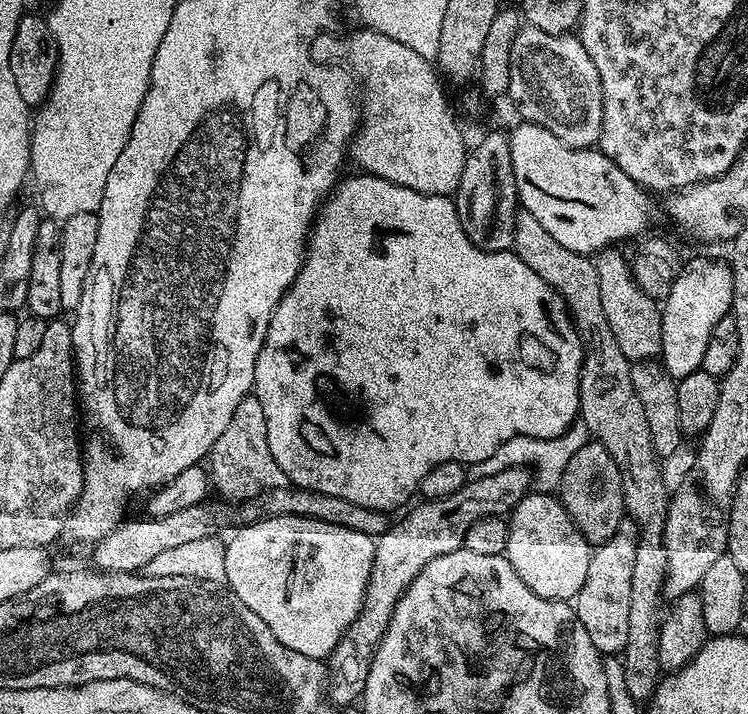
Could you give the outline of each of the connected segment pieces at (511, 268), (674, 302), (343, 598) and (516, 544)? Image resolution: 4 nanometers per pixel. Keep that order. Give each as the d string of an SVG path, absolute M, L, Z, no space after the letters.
M356 175L360 176L352 176L349 180L341 179L319 205L310 229L310 251L305 255L300 273L296 275L296 283L278 302L278 306L270 318L270 326L266 330L262 350L258 350L258 362L254 366L252 386L258 402L262 402L262 414L266 414L266 438L270 442L270 454L274 454L274 462L278 462L278 466L282 466L282 470L295 487L314 490L322 494L334 494L338 498L346 498L346 502L358 502L358 506L388 512L393 510L392 508L398 507L400 500L407 498L408 492L415 493L419 489L422 478L426 478L426 474L430 474L430 470L434 470L440 464L451 460L465 466L477 464L483 459L490 458L490 454L494 454L494 450L498 450L498 446L502 446L515 436L529 436L530 438L558 438L561 436L580 415L580 371L584 365L584 347L576 333L576 325L572 323L572 315L564 307L564 299L550 285L542 282L542 278L538 278L538 274L534 274L534 270L530 270L530 266L526 266L526 262L522 262L522 258L518 258L515 251L487 252L474 246L470 242L470 238L466 238L466 230L462 230L456 201L452 196L427 196L418 190L410 190L406 186L392 184L377 176Z
M702 256L692 259L689 263L687 261L681 267L679 278L671 287L670 294L663 301L661 309L663 346L660 358L664 368L675 380L701 369L711 331L724 316L731 313L732 267L727 261L720 260Z
M275 516L265 520L256 520L253 524L237 527L233 532L236 533L233 534L232 541L230 539L227 541L225 550L226 584L230 591L239 600L246 602L246 606L250 606L250 610L254 610L254 614L258 614L258 618L262 618L262 622L266 622L266 626L270 626L270 634L274 634L274 638L278 638L278 642L282 642L282 646L290 646L290 650L298 650L298 654L306 654L315 660L324 660L331 656L332 651L338 646L342 634L351 626L354 618L358 618L360 608L364 604L366 586L370 582L370 568L374 566L376 540L366 534L358 534L358 530L346 530L342 526L330 526L326 522L297 516Z
M539 490L529 491L527 496L518 502L518 506L513 508L507 517L508 541L506 542L506 555L510 566L518 570L518 578L547 600L567 600L575 601L578 590L582 590L582 582L586 582L586 570L590 567L593 545L586 542L586 538L574 526L570 514L565 510L563 504L555 495Z

